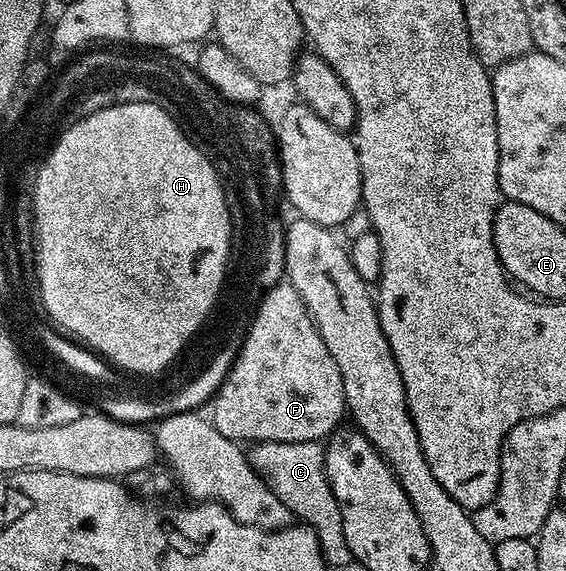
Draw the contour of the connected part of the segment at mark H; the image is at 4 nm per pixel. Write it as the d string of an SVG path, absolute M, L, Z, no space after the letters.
M116 104L107 110L99 110L99 114L77 120L61 133L62 136L56 137L55 143L40 161L34 182L35 275L44 311L58 329L100 354L110 365L118 364L129 372L164 373L169 364L167 357L180 348L185 336L189 336L193 328L197 328L201 316L205 316L206 300L213 300L213 292L217 292L217 280L224 280L229 266L233 231L225 185L217 176L214 161L209 161L201 153L202 149L190 140L188 134L178 126L177 120L161 104Z

